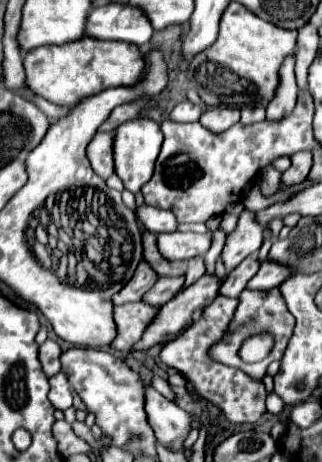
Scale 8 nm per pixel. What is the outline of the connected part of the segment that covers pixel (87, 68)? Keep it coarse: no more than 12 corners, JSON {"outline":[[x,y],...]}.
{"outline":[[87,36],[23,56],[25,86],[67,108],[143,74],[135,44]]}

